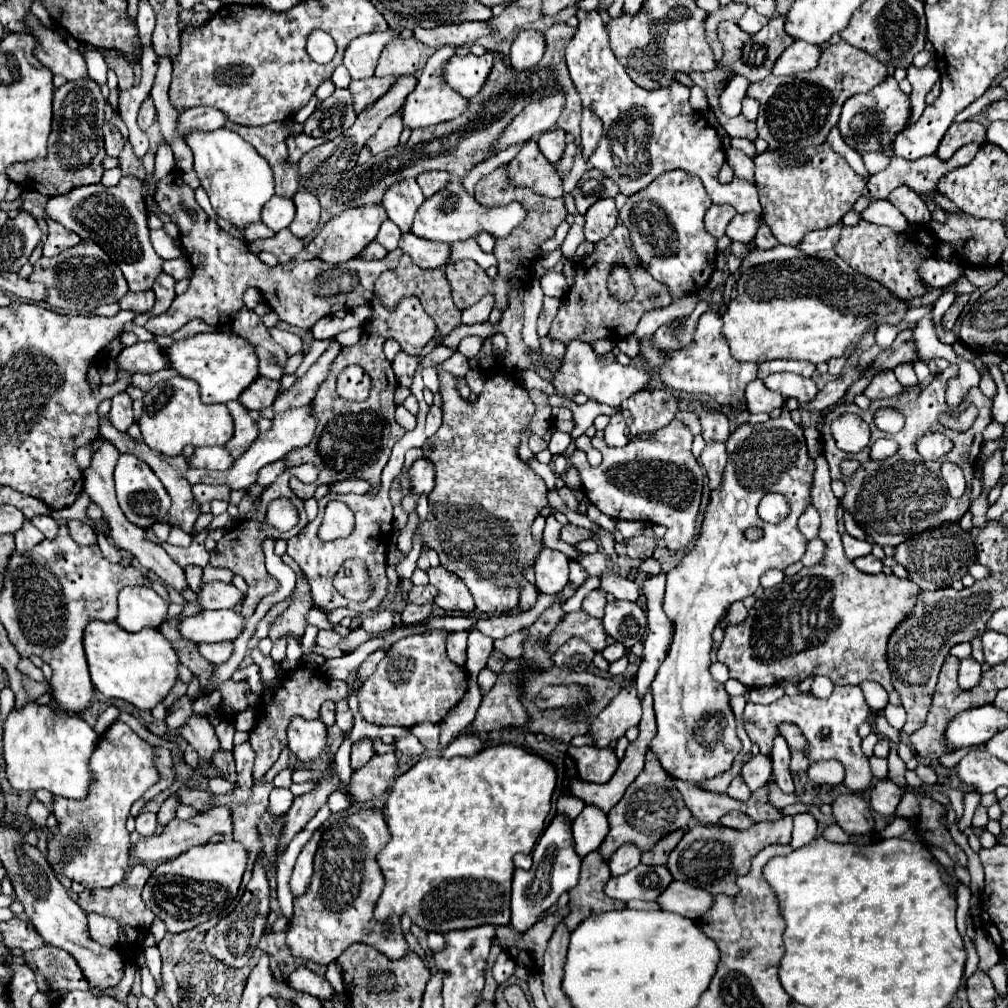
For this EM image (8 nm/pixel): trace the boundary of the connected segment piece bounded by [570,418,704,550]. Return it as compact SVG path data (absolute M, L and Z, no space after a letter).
M672 420L662 430L656 430L648 440L628 442L622 448L612 448L604 438L592 438L592 446L602 452L602 464L592 468L584 450L574 450L570 466L576 468L588 500L614 520L642 520L666 526L666 546L670 550L686 550L696 536L696 516L702 498L704 470L692 454L694 434L690 428Z

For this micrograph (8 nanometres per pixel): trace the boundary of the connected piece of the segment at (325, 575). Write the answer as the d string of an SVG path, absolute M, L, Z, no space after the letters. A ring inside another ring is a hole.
M421 359L418 362L418 370L413 375L413 382L410 386L411 393L417 398L420 407L420 414L418 414L418 426L412 430L412 432L406 432L402 440L396 442L394 450L392 450L392 456L388 460L388 464L384 466L382 470L382 484L380 484L380 490L378 494L364 494L364 496L358 496L358 494L328 494L324 496L318 504L320 504L320 512L318 512L318 518L308 522L300 534L296 538L290 538L288 540L288 556L294 558L294 562L302 568L304 576L308 578L310 586L312 586L312 600L314 604L322 610L322 612L332 612L334 608L340 608L340 606L346 606L346 608L352 608L356 612L368 612L368 610L376 610L382 600L386 598L388 594L388 586L390 586L390 580L386 576L386 552L388 552L388 544L390 544L390 538L392 538L392 504L390 504L389 490L391 487L392 480L396 478L402 472L404 466L406 450L410 448L422 448L426 436L424 436L424 427L426 420L426 412L428 412L428 404L424 402L423 390L425 388L422 379ZM332 500L340 500L344 502L354 514L356 514L356 528L354 532L348 536L348 538L340 538L340 540L332 540L332 542L324 542L318 538L318 528L320 528L320 522L322 522L322 514L324 514L324 508L326 504ZM348 558L362 558L366 564L368 564L368 570L370 570L370 576L376 578L376 588L374 588L374 596L370 596L370 600L366 602L350 602L346 600L344 596L336 594L336 588L332 584L334 580L334 574L342 568L344 560Z

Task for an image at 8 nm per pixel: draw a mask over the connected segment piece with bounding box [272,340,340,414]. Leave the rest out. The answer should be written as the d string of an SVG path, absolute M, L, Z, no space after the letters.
M332 340L330 346L326 348L326 352L318 358L318 362L300 380L296 380L296 384L292 388L288 388L286 392L282 392L276 398L276 402L272 406L274 412L280 414L288 408L298 408L298 406L304 406L304 404L312 402L318 386L326 380L326 376L330 372L330 366L332 366L334 358L338 356L338 352L340 352L340 344L336 340Z

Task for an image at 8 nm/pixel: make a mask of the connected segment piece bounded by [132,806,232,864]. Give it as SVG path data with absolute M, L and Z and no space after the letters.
M220 806L220 808L212 808L208 812L198 812L194 818L188 818L188 820L178 820L174 818L164 830L160 836L148 836L148 838L140 838L140 842L132 848L132 854L144 862L154 862L154 864L160 864L160 862L168 862L184 852L188 852L192 846L200 846L200 844L208 844L208 840L214 836L214 834L232 834L232 812L230 808L226 806Z

